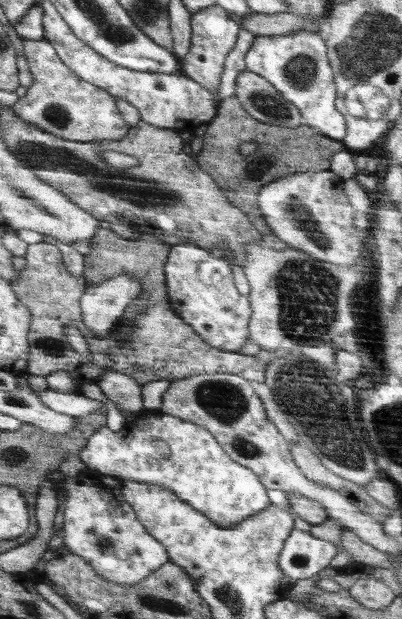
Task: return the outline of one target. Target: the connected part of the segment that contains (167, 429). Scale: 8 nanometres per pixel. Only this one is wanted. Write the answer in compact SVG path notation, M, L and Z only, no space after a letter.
M142 409L138 421L133 425L126 425L120 431L100 428L81 448L78 457L88 468L96 468L104 474L117 475L123 480L153 483L171 489L182 501L186 501L194 509L202 512L210 521L220 527L233 527L255 513L266 509L270 505L266 497L266 488L259 480L258 474L247 466L240 465L235 459L228 457L223 446L204 426L190 421L164 414L161 410Z

